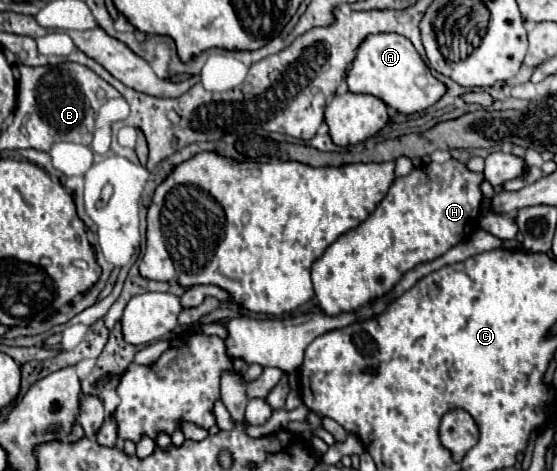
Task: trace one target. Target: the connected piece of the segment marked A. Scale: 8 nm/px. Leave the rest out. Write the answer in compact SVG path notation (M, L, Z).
M395 33L369 35L361 43L345 81L351 93L375 95L387 107L403 115L423 113L425 109L435 105L445 93L445 85L431 75L429 67L425 65L421 55L415 51L413 43L409 39L403 39L403 35L395 35Z

